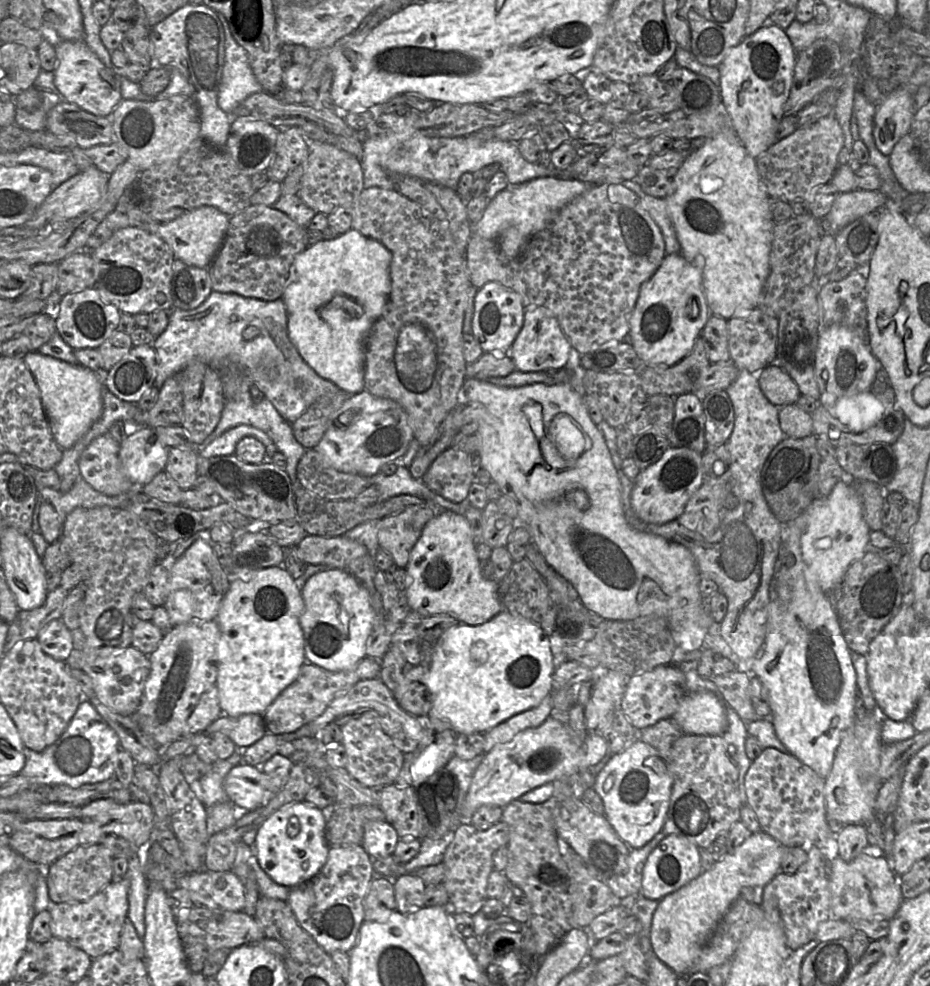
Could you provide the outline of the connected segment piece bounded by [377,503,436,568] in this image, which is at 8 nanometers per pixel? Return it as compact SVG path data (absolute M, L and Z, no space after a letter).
M426 504L413 505L397 514L379 520L377 538L399 568L406 568L410 551L419 539L426 523L436 515Z

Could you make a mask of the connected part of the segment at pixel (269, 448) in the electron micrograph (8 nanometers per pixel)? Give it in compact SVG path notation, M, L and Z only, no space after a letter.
M238 425L225 431L207 446L199 447L199 453L205 458L233 455L235 454L237 443L246 436L255 437L265 446L266 460L277 451L273 441L262 430L249 425Z

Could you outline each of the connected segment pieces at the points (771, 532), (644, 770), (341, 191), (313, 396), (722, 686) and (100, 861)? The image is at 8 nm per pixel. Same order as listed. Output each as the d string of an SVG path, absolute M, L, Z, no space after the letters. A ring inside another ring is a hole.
M740 369L736 380L725 391L734 407L734 429L726 445L731 456L729 471L737 506L725 514L719 528L710 537L705 538L684 528L677 520L662 525L640 520L631 507L630 495L634 481L622 470L622 458L617 449L617 429L605 420L597 427L604 436L621 483L622 509L629 526L637 531L655 534L679 543L691 552L701 576L713 580L718 586L718 591L727 598L727 613L719 624L718 633L740 660L754 661L766 639L769 604L781 549L782 527L763 495L761 472L772 450L786 435L780 427L779 408L762 392L758 374Z
M636 739L623 751L612 755L604 768L597 774L593 788L603 801L605 817L618 837L630 849L643 847L663 828L669 808L673 778L658 751L649 744Z
M308 142L308 156L299 166L303 167L304 174L301 187L296 194L317 213L328 215L338 207L351 208L364 189L364 175L360 161L331 144Z
M212 291L206 300L193 310L173 308L168 315L165 331L156 337L152 343L155 351L156 378L154 387L160 389L165 380L185 368L190 362L202 362L210 366L218 375L223 367L231 361L223 359L225 354L231 354L237 360L249 379L251 379L268 399L278 413L292 424L311 404L327 392L337 392L337 386L329 380L320 377L301 357L298 350L288 337L287 311L281 298L264 301L243 297L234 293ZM254 326L259 329L258 335L251 340L243 339L246 328Z
M738 670L709 678L717 687L723 702L730 705L747 723L760 719L750 700L750 679L750 674Z
M100 844L79 846L46 868L46 883L51 904L84 902L113 880L113 857Z

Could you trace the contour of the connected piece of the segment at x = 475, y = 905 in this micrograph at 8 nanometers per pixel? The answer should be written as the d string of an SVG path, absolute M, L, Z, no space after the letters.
M502 820L484 831L471 824L458 826L442 861L445 866L442 884L448 893L449 906L453 912L464 912L473 916L481 910L488 899L486 889L489 875L494 870L493 855L498 848L507 846L508 841L509 829Z

